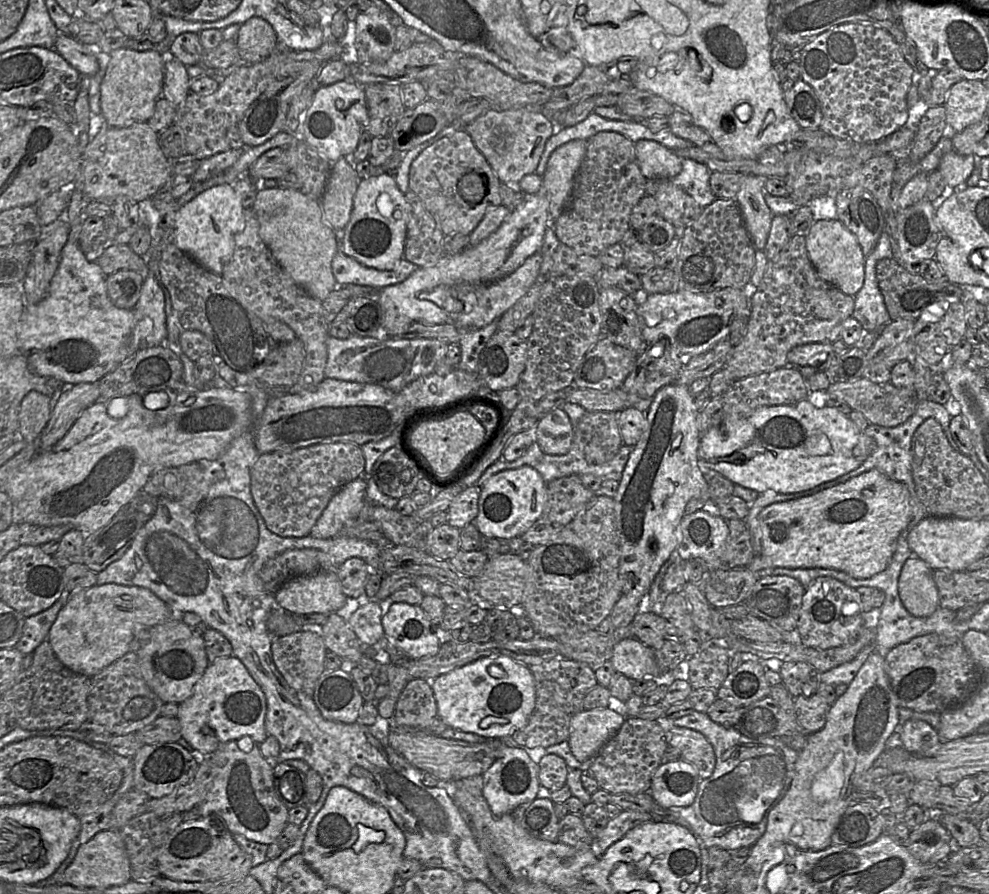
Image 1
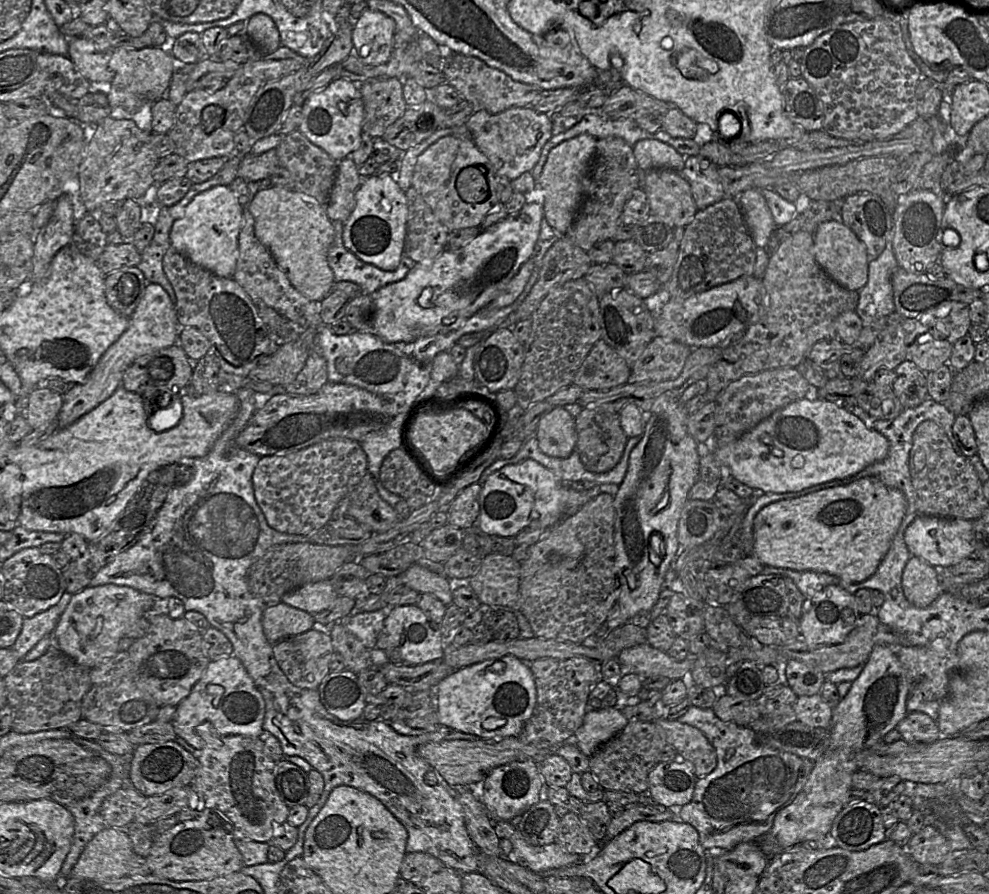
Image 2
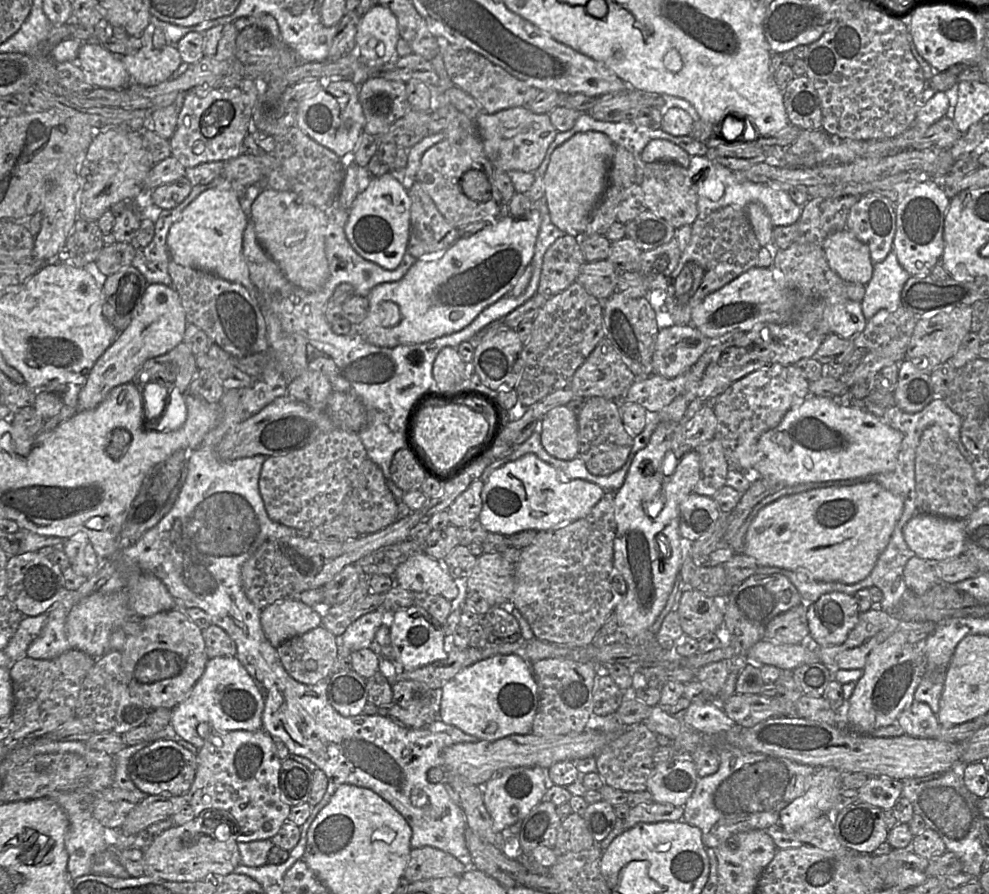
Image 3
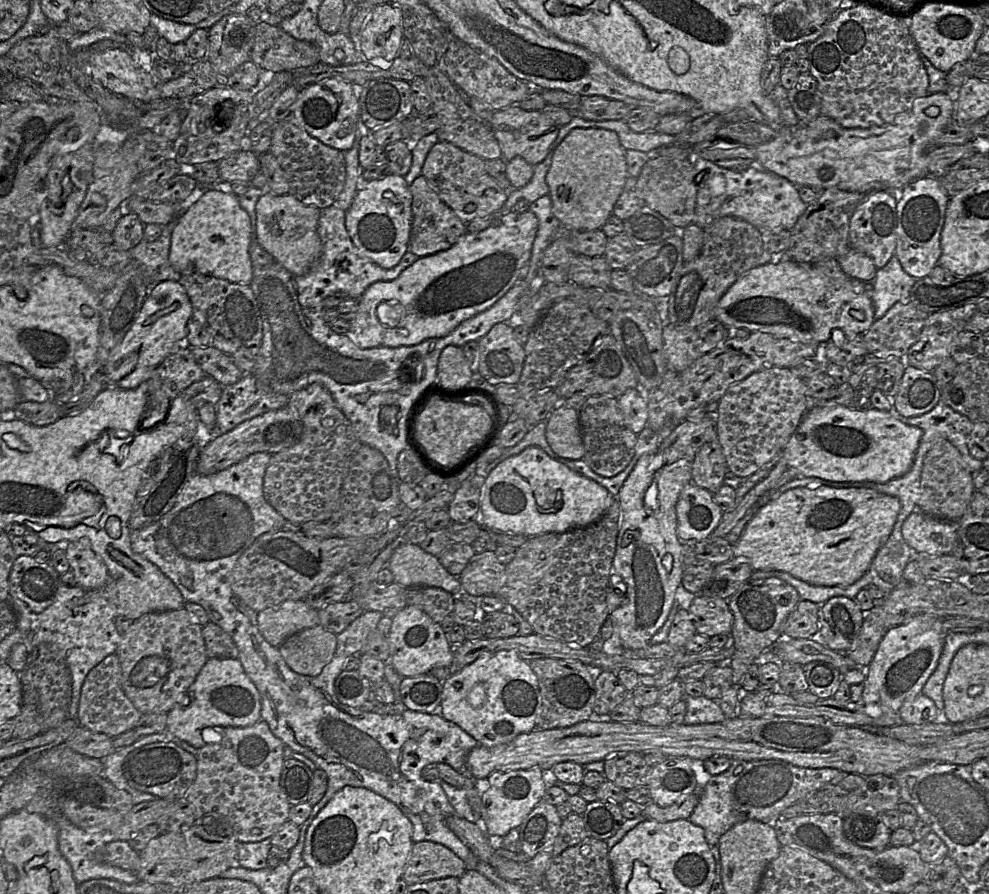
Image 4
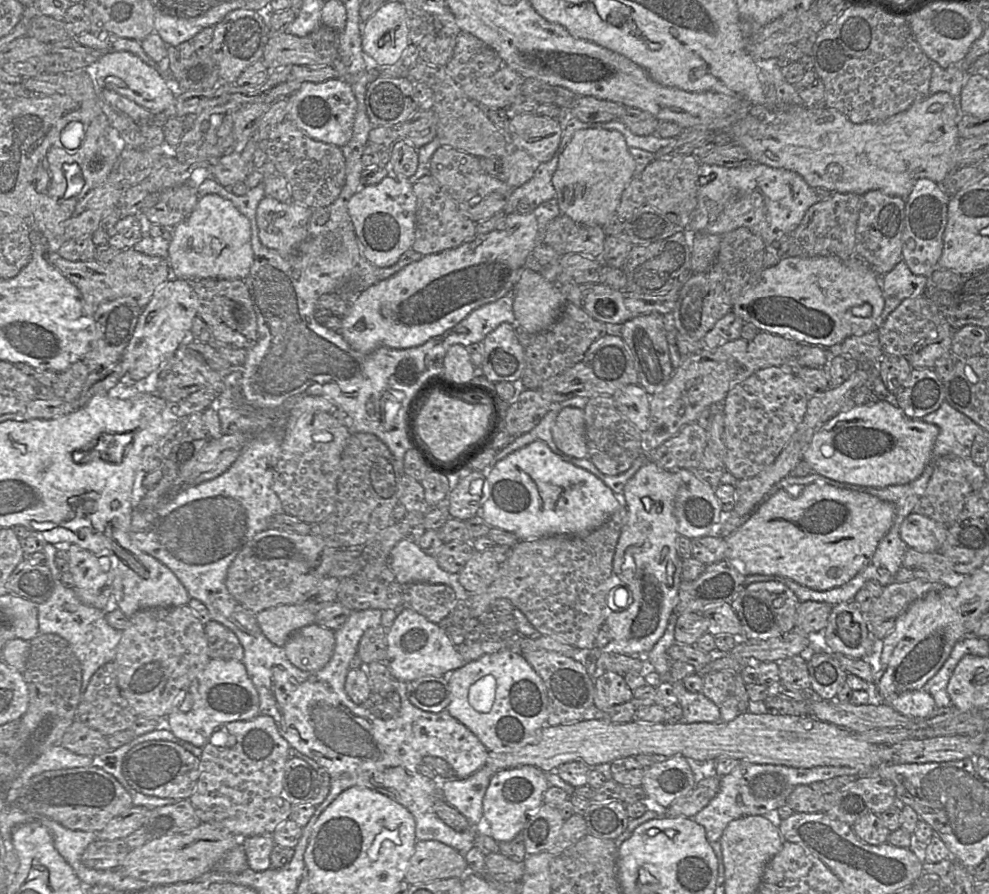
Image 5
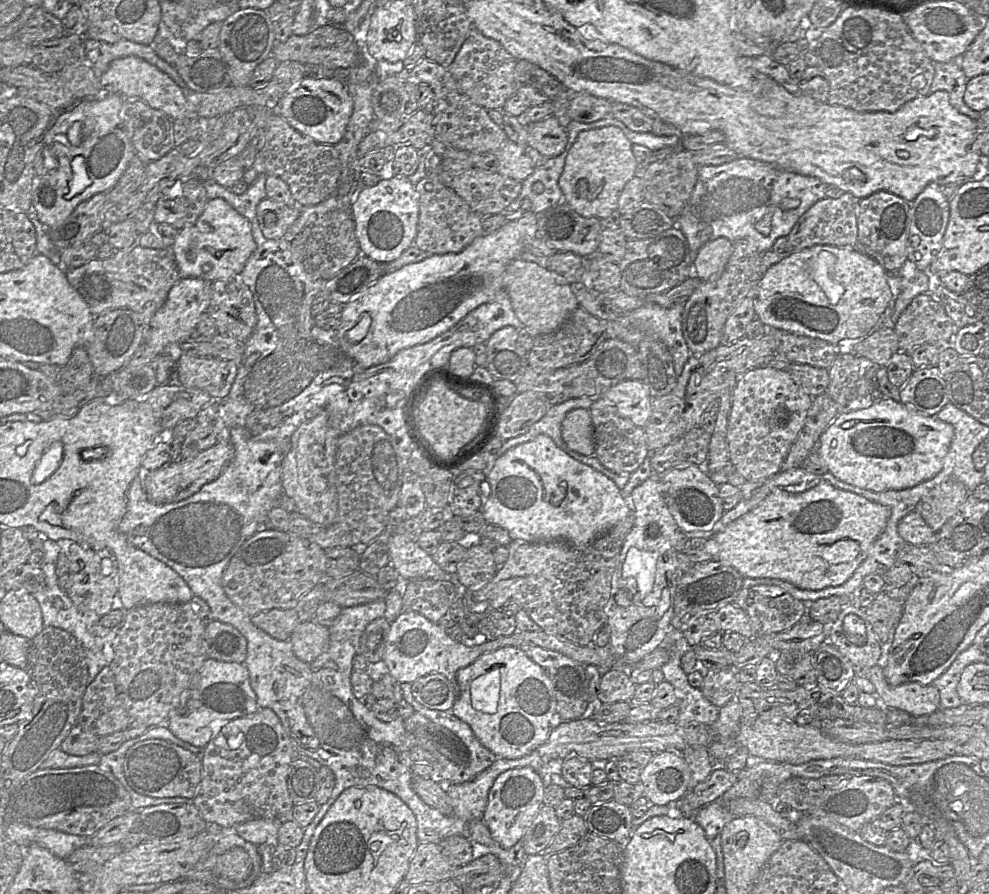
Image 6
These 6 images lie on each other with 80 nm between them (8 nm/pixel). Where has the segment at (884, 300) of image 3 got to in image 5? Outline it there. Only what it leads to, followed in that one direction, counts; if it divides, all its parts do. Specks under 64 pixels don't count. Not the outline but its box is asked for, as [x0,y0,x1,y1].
[879,260,929,320]

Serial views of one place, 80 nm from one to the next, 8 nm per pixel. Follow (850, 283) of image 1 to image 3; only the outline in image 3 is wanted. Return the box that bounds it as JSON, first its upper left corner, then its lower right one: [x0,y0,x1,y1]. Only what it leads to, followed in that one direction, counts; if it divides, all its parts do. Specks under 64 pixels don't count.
[823,229,873,285]

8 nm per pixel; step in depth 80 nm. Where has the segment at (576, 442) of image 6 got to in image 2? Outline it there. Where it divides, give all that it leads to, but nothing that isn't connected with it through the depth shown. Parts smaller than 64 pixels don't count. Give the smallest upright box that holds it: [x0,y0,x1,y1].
[536,406,577,457]

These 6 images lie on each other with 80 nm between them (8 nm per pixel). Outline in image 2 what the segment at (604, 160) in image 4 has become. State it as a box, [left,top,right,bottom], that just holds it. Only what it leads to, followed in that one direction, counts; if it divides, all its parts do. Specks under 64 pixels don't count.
[524,134,597,234]

